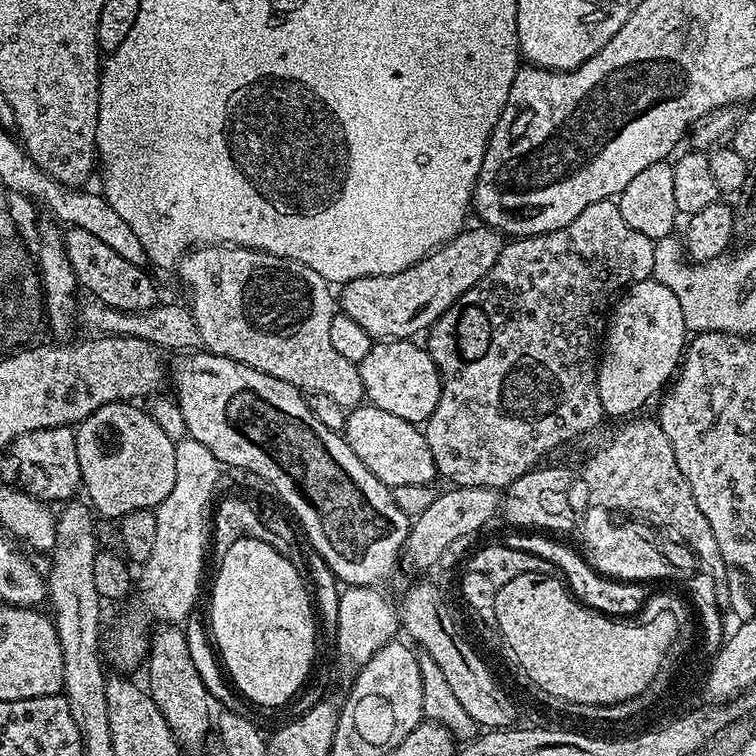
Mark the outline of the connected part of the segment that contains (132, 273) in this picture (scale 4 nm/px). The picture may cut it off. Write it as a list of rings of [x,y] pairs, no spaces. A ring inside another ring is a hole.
[[[69,227],[64,232],[64,246],[66,258],[70,260],[70,266],[74,266],[76,283],[83,291],[84,288],[88,291],[89,297],[100,300],[111,308],[127,312],[141,312],[156,307],[156,284],[147,276],[147,271],[143,267],[126,262],[117,251],[110,250],[110,247],[89,231]]]

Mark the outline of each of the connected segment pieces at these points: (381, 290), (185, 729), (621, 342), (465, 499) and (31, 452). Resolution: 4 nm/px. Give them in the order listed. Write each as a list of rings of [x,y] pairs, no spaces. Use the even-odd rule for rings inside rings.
[[[469,227],[454,239],[423,256],[414,266],[398,274],[354,278],[338,292],[341,313],[360,326],[377,341],[416,338],[432,324],[466,290],[470,290],[498,262],[506,243],[504,233],[494,228]]]
[[[160,626],[156,633],[151,633],[146,657],[148,668],[148,684],[146,691],[162,710],[162,718],[170,726],[176,740],[185,749],[196,748],[208,736],[208,728],[213,727],[214,711],[212,700],[208,697],[208,688],[200,677],[200,668],[192,657],[192,648],[184,637],[183,627]]]
[[[649,278],[625,288],[610,309],[606,331],[602,337],[602,351],[598,356],[598,398],[602,398],[605,417],[631,417],[639,413],[636,411],[651,396],[659,397],[665,385],[675,377],[682,363],[688,335],[688,327],[682,318],[682,306],[678,306],[678,297],[675,296],[674,290],[670,290],[670,286],[662,286],[662,282]]]
[[[455,486],[441,491],[430,502],[425,512],[411,521],[408,537],[404,543],[403,559],[408,560],[412,568],[432,568],[440,560],[440,555],[451,546],[455,540],[468,536],[479,530],[483,524],[492,520],[492,515],[502,508],[502,496],[494,488],[457,488]]]
[[[71,427],[47,428],[22,434],[17,440],[12,441],[11,452],[17,478],[37,500],[67,502],[81,491],[82,470],[78,466],[76,434]]]

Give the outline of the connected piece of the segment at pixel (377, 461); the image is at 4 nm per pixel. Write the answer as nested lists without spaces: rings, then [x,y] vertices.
[[[362,403],[348,412],[342,435],[350,450],[362,458],[362,466],[366,466],[366,470],[370,470],[370,474],[374,474],[374,478],[381,480],[387,488],[432,484],[437,479],[434,454],[430,454],[423,431],[417,425],[406,422],[406,418],[398,418],[398,414]]]

